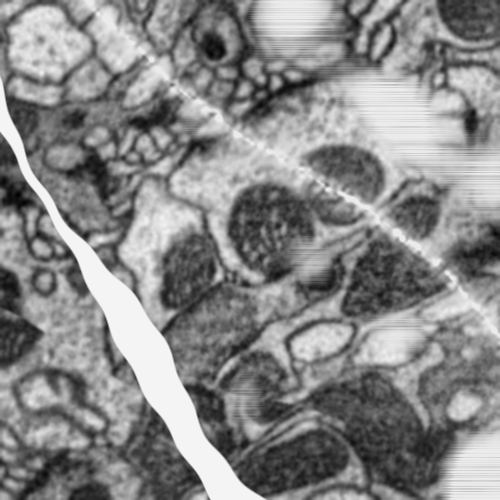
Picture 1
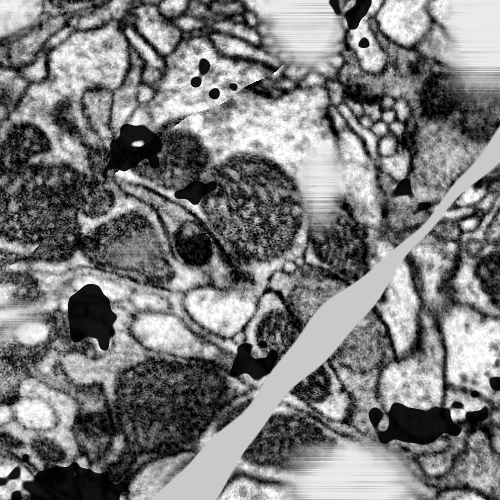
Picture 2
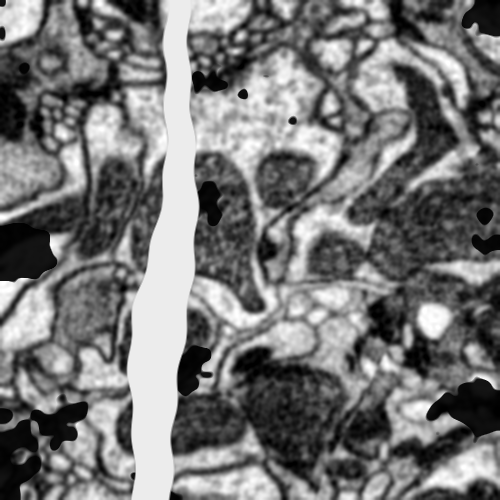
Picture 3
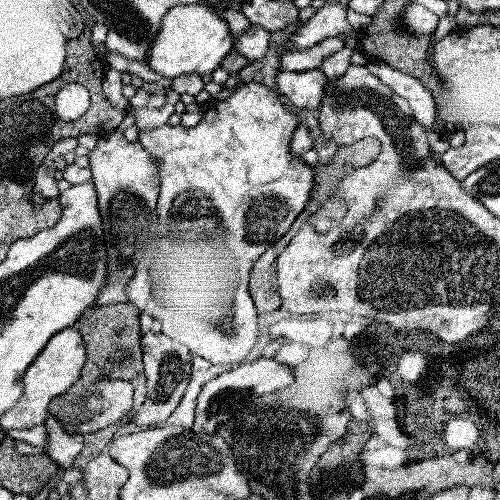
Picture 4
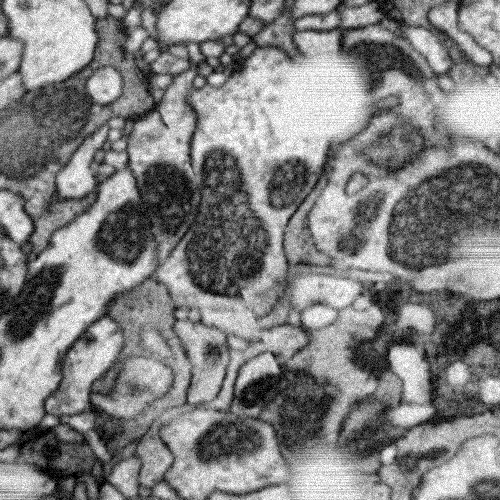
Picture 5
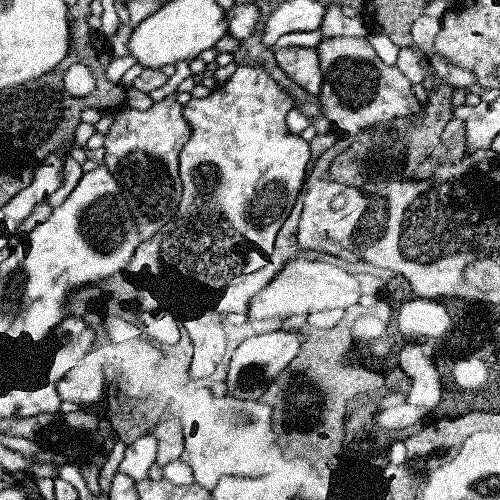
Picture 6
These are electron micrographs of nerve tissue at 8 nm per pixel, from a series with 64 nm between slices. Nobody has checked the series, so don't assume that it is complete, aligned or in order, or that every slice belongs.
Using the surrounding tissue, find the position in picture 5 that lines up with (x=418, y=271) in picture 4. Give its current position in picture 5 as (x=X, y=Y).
(x=448, y=226)

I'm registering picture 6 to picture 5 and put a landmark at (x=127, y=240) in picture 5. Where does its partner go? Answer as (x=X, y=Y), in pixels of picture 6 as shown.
(x=103, y=235)

